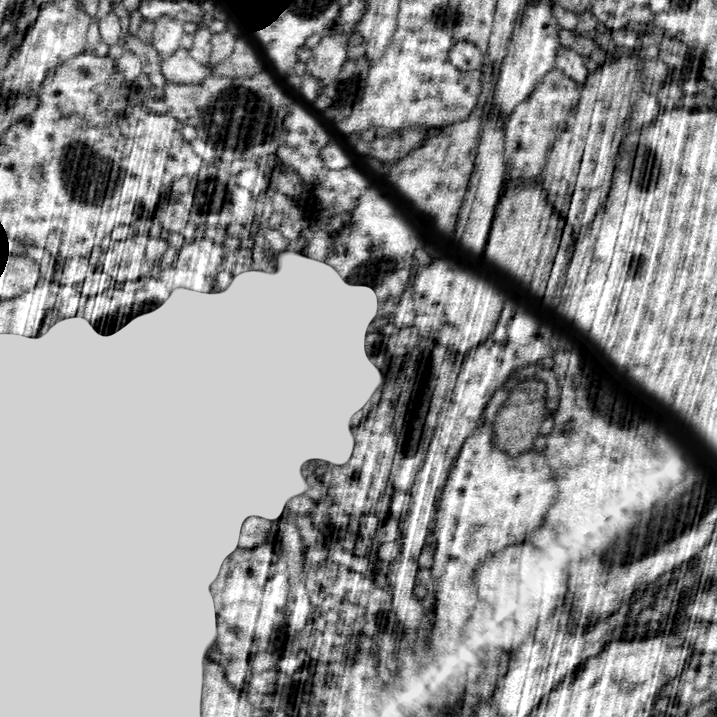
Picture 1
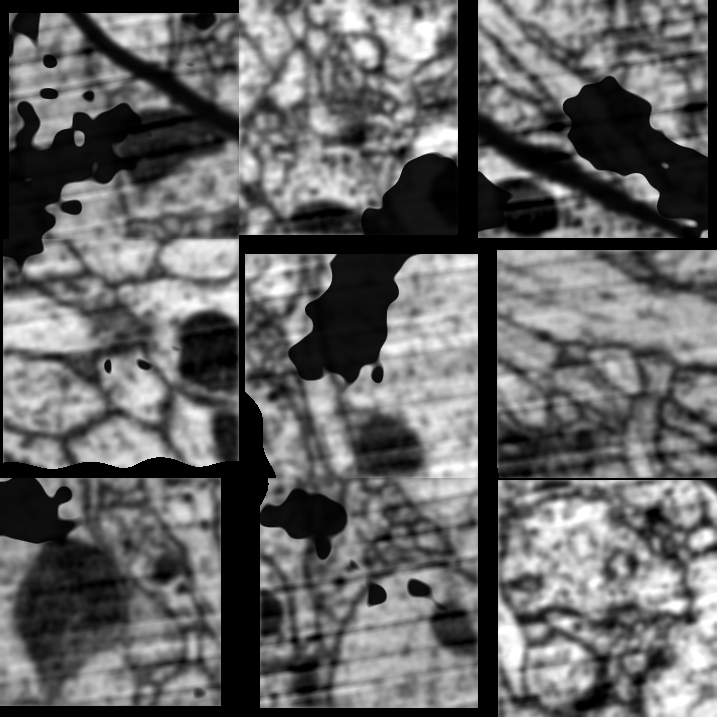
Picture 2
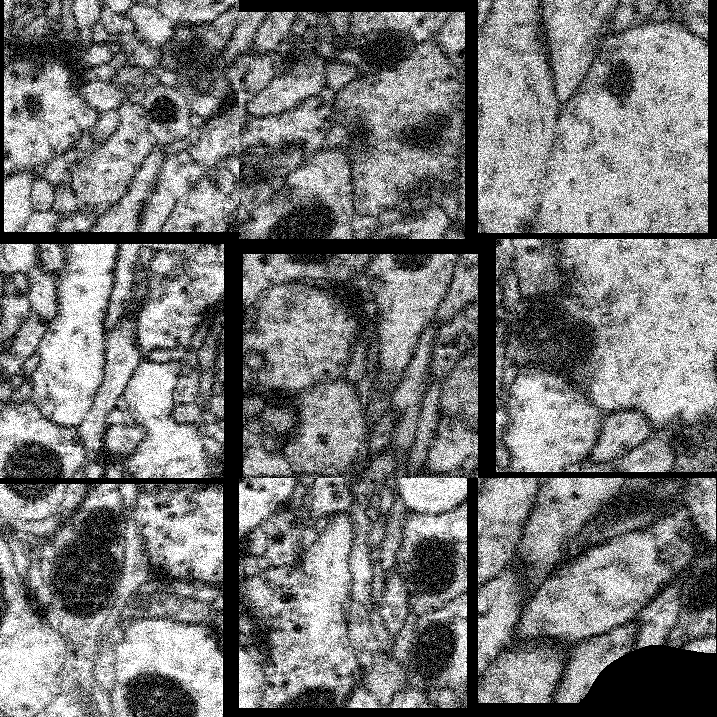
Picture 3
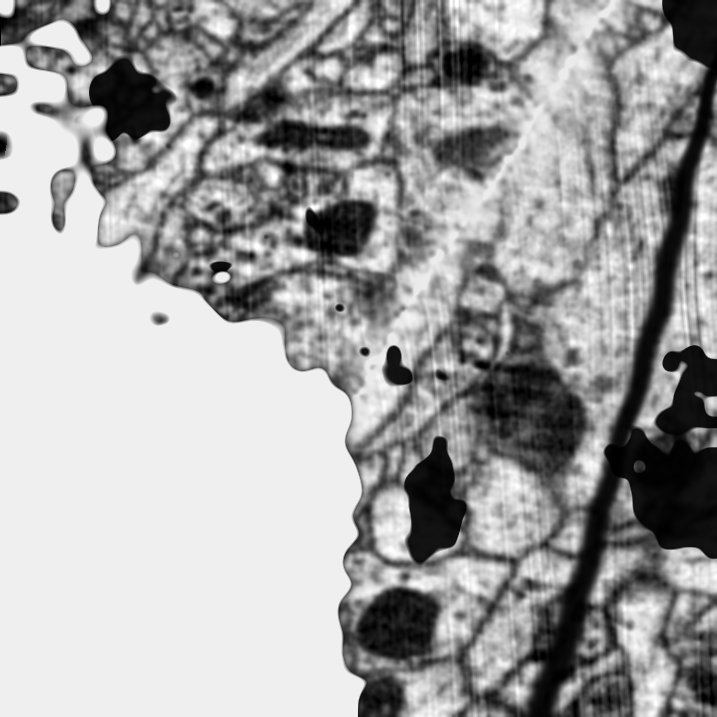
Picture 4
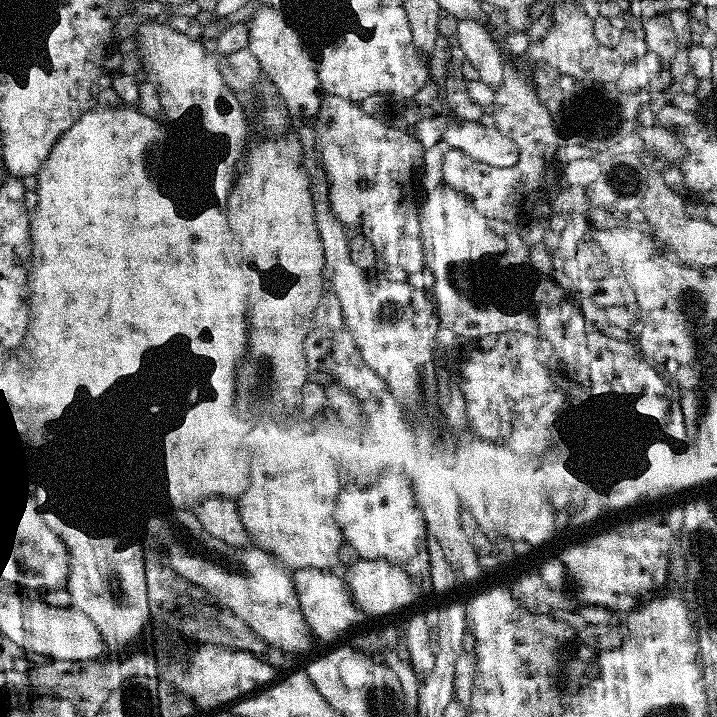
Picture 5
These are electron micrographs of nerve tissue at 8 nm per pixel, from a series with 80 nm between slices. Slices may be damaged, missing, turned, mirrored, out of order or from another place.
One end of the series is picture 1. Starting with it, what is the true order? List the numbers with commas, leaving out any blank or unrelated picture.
1, 5, 3, 4, 2

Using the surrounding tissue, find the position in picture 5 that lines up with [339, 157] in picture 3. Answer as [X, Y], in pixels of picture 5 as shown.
[436, 212]

